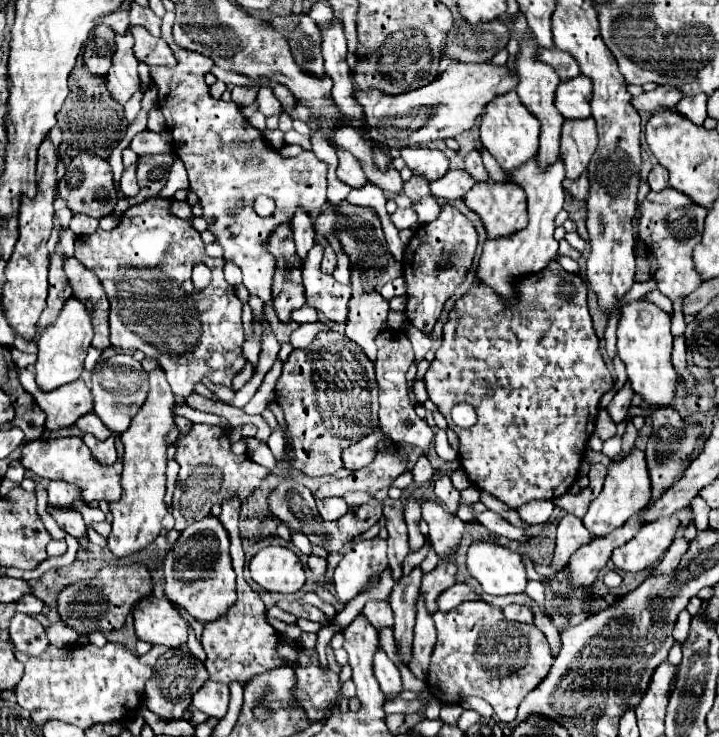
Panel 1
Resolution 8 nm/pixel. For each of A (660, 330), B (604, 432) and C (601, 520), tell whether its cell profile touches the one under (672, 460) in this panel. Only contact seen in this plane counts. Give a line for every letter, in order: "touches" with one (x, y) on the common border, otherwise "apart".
A: touches (661, 407)
B: apart
C: touches (649, 477)

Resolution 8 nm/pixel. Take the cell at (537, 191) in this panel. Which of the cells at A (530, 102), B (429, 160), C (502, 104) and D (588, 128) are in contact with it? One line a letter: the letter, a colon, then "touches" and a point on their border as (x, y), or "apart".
A: touches (547, 167)
B: apart
C: touches (523, 165)
D: touches (563, 166)

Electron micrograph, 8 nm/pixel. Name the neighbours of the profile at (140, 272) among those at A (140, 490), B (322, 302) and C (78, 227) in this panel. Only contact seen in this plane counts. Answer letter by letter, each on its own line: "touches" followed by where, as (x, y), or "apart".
A: touches (168, 381)
B: apart
C: touches (89, 233)

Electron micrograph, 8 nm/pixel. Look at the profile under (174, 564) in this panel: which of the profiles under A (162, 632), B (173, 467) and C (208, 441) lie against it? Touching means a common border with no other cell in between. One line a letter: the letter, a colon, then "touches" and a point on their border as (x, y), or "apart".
A: touches (169, 600)
B: apart
C: touches (195, 522)

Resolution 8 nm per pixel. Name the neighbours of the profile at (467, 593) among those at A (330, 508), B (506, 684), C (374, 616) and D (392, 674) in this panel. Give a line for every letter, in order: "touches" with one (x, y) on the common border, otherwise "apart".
A: apart
B: touches (458, 605)
C: apart
D: apart

